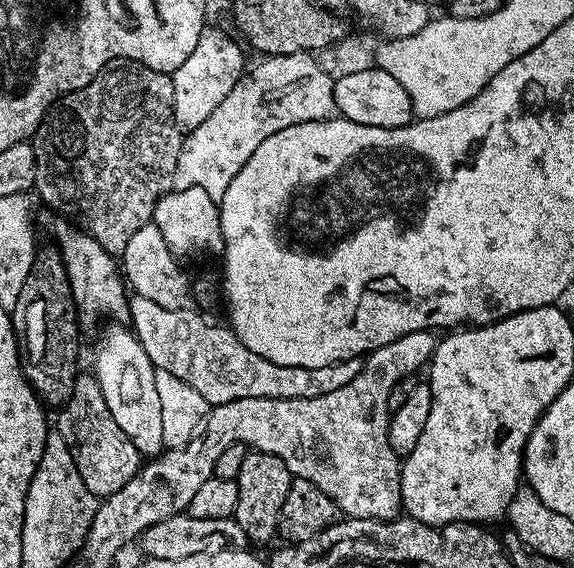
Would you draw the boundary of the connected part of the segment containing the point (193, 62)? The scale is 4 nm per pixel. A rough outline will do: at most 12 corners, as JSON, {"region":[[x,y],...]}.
{"region":[[205,27],[171,73],[174,118],[202,126],[244,75],[245,49]]}

